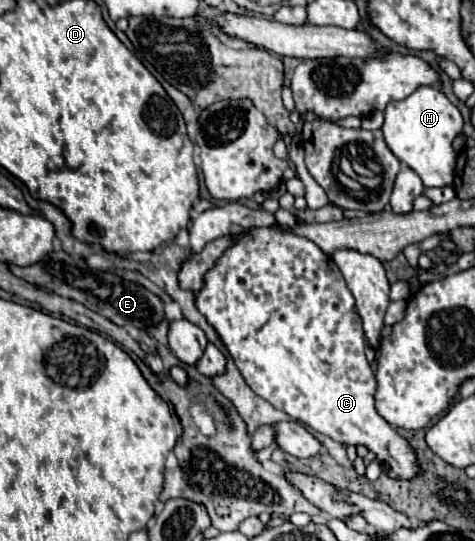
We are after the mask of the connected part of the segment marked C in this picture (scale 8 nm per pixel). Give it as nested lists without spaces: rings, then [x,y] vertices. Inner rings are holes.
[[[278,223],[270,225],[270,227],[252,227],[248,231],[244,231],[234,245],[230,245],[214,263],[212,269],[208,269],[204,273],[204,285],[202,289],[196,293],[194,299],[198,311],[206,317],[206,321],[214,327],[214,331],[220,335],[224,347],[228,349],[228,353],[232,355],[238,371],[242,373],[242,377],[246,379],[246,383],[250,385],[250,389],[254,393],[258,393],[260,397],[264,397],[266,401],[270,401],[276,409],[288,413],[294,421],[300,421],[308,427],[312,427],[318,433],[324,433],[328,437],[332,437],[338,443],[344,445],[366,445],[372,453],[376,453],[376,461],[388,471],[388,475],[392,479],[412,479],[420,473],[420,465],[416,459],[416,453],[410,449],[408,441],[404,437],[400,437],[374,409],[374,393],[376,393],[376,379],[374,373],[370,369],[370,363],[366,361],[364,349],[366,349],[366,339],[364,339],[364,331],[362,331],[362,319],[358,317],[358,313],[354,311],[354,297],[350,293],[350,289],[346,287],[346,281],[338,269],[338,265],[334,265],[334,259],[330,255],[326,255],[316,243],[312,243],[306,237],[300,237],[288,229],[282,229]]]

